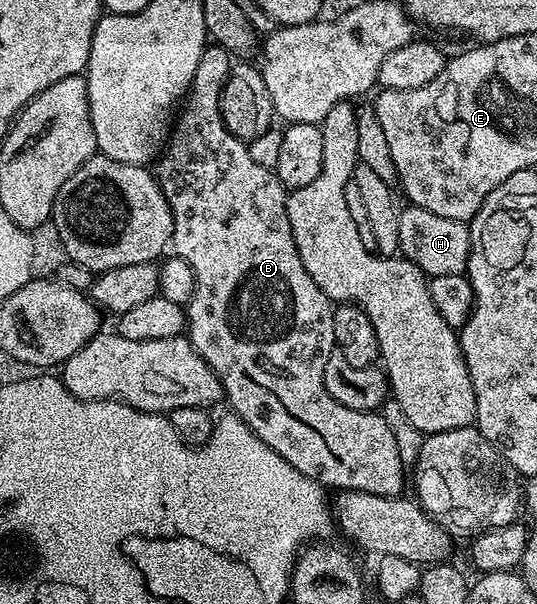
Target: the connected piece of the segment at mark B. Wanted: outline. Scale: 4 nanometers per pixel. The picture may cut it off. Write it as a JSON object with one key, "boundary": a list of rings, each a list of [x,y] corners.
{"boundary":[[[210,46],[203,52],[200,66],[196,66],[196,74],[190,83],[188,95],[181,105],[180,115],[173,125],[169,141],[156,161],[156,179],[162,188],[162,193],[174,219],[173,255],[190,263],[194,271],[194,296],[188,305],[188,339],[190,345],[197,350],[200,358],[204,358],[204,362],[208,362],[208,366],[220,378],[225,399],[227,401],[230,399],[230,404],[234,407],[231,408],[233,415],[241,418],[268,447],[281,454],[289,464],[296,466],[296,470],[300,470],[305,476],[311,476],[313,480],[317,480],[323,486],[329,486],[331,489],[334,487],[334,490],[367,492],[381,496],[403,495],[402,452],[398,449],[398,440],[394,437],[389,422],[384,417],[378,416],[382,414],[377,411],[352,410],[348,406],[336,402],[336,398],[332,398],[332,394],[328,394],[324,382],[324,366],[327,355],[335,351],[336,348],[334,342],[335,305],[323,294],[320,286],[316,286],[316,282],[308,274],[308,270],[300,258],[292,234],[292,226],[288,220],[287,189],[271,169],[255,162],[249,147],[243,141],[237,140],[226,129],[226,123],[222,120],[220,98],[222,97],[222,87],[226,85],[226,80],[230,77],[231,67],[232,56],[225,48]]]}

